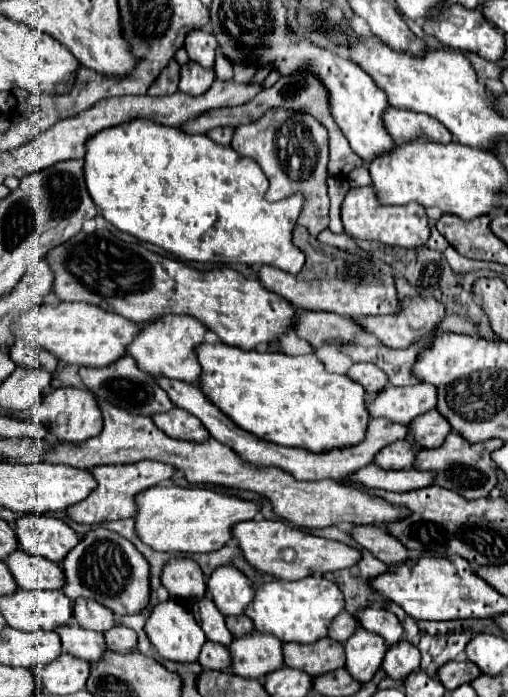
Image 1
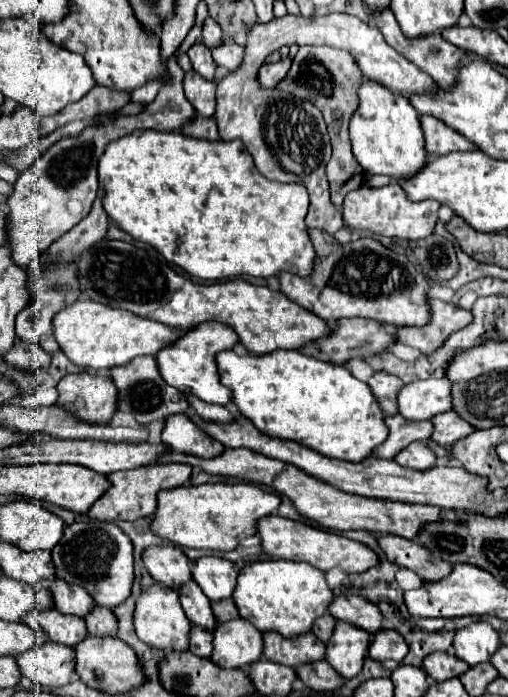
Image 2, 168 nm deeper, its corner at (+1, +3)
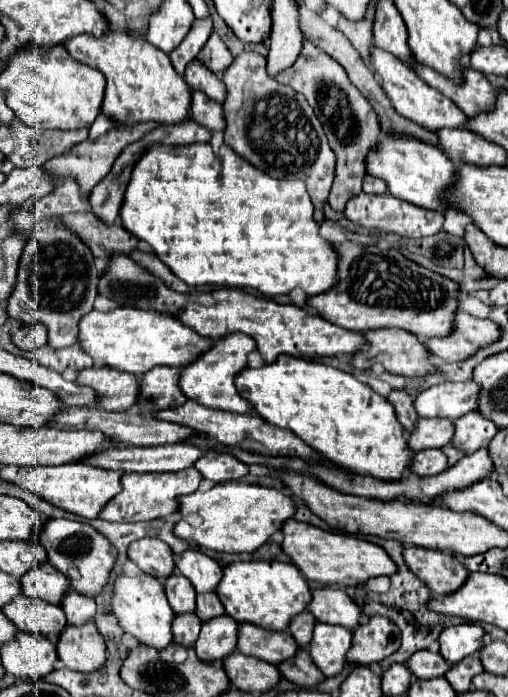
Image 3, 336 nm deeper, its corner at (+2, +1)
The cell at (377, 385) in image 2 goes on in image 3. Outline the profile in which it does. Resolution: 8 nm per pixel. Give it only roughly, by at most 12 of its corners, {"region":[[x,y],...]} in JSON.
{"region":[[392,389],[388,403],[394,405],[396,417],[410,433],[418,421],[412,397]]}

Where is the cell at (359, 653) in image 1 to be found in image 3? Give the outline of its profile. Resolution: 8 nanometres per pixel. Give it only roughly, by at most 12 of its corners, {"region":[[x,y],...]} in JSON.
{"region":[[316,623],[310,655],[326,677],[344,669],[352,631]]}

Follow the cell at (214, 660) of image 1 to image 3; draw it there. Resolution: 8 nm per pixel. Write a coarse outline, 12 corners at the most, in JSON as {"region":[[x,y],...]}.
{"region":[[194,613],[176,615],[174,643],[192,647],[202,621]]}

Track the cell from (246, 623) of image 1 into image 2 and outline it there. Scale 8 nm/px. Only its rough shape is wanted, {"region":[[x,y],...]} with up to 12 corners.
{"region":[[231,599],[211,605],[217,621],[237,619],[237,607]]}

